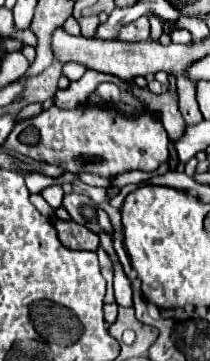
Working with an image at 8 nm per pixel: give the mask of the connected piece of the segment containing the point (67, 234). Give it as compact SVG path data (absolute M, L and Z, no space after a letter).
M54 219L54 227L58 231L60 241L68 249L84 249L84 251L96 251L100 239L96 233L88 231L84 225L78 225L74 221L62 221Z

